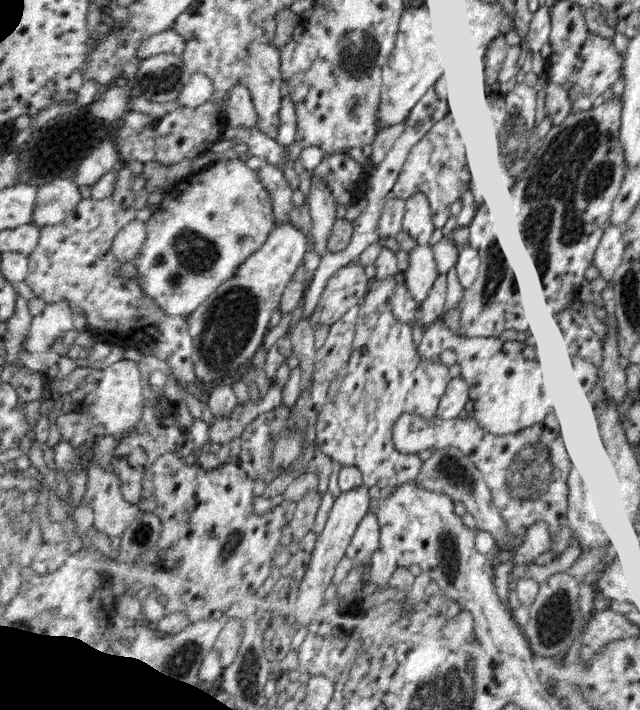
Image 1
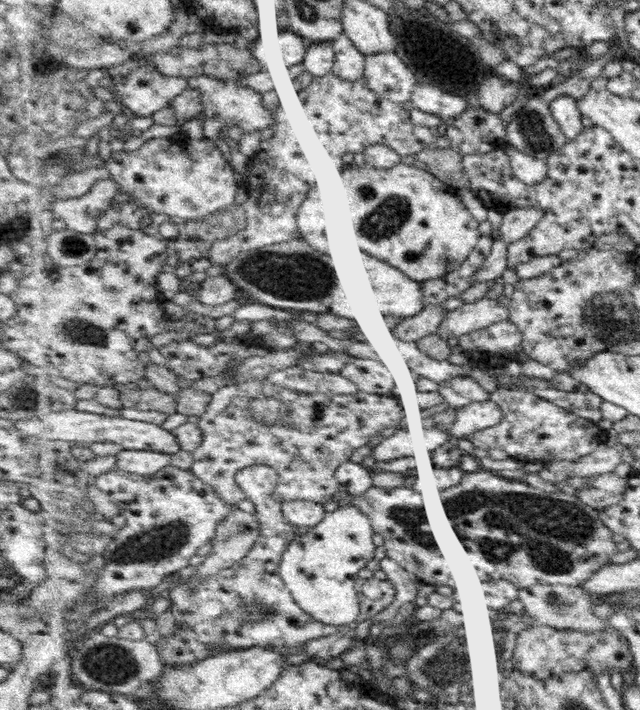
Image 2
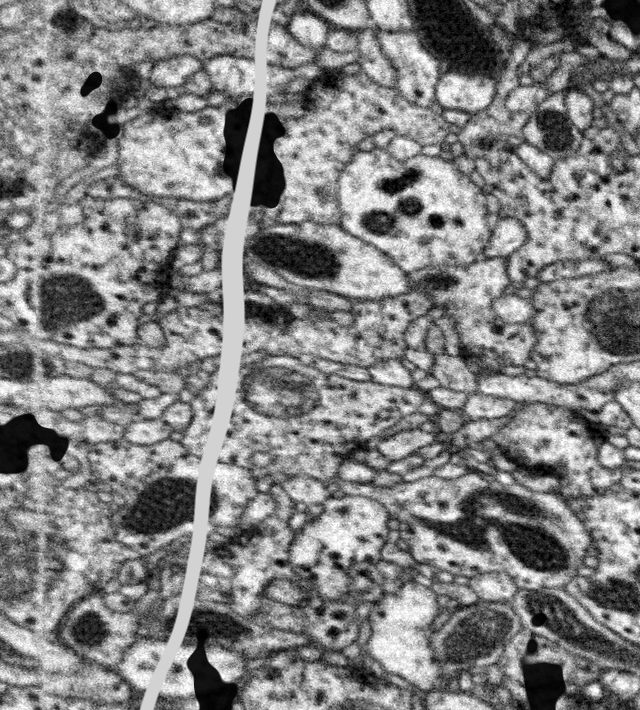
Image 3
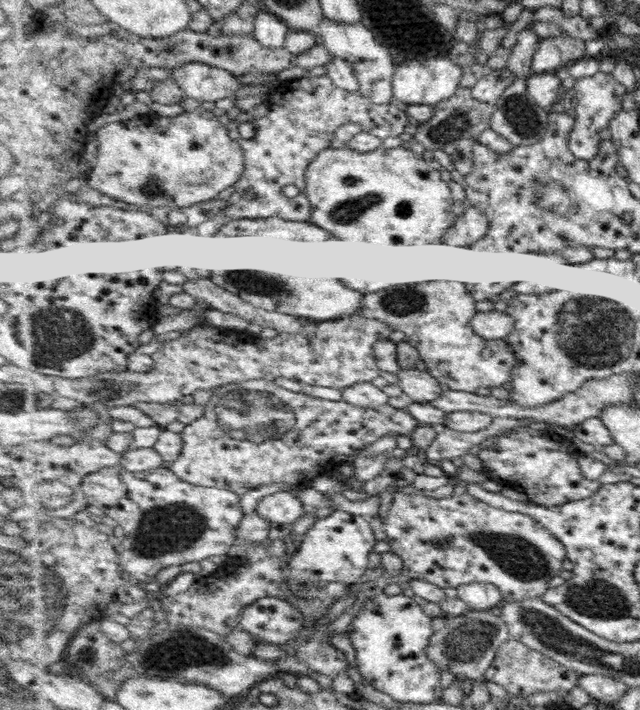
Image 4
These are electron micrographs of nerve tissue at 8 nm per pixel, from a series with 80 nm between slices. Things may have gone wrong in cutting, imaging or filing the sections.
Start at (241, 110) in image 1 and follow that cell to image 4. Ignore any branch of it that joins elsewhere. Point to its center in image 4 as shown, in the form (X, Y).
(473, 226)

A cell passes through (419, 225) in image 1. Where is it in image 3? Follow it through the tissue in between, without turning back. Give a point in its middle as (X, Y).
(480, 407)

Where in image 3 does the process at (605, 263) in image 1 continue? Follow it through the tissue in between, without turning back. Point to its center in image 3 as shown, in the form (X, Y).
(500, 587)

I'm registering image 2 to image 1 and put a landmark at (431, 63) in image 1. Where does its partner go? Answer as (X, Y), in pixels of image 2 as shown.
(628, 394)

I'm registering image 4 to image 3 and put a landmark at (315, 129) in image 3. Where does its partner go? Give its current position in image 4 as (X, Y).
(277, 131)

